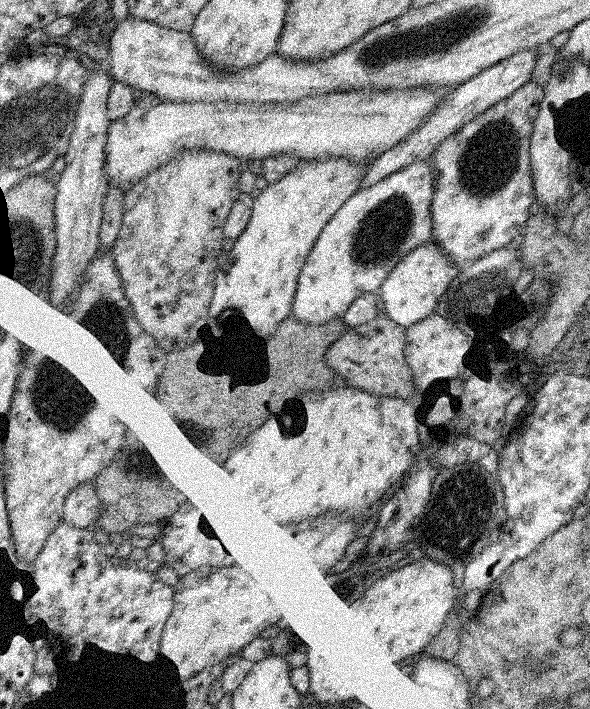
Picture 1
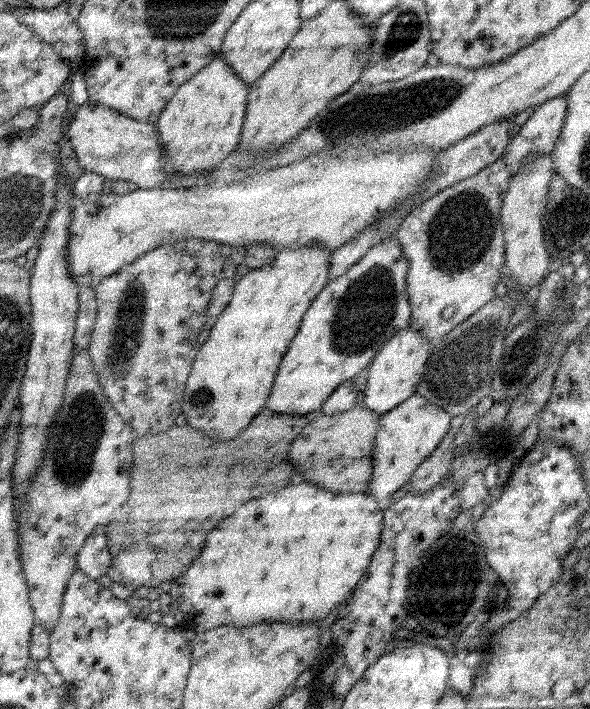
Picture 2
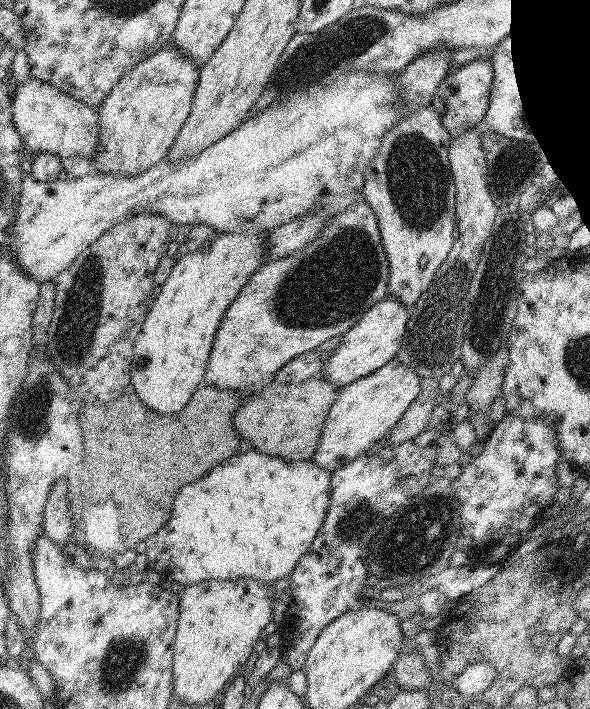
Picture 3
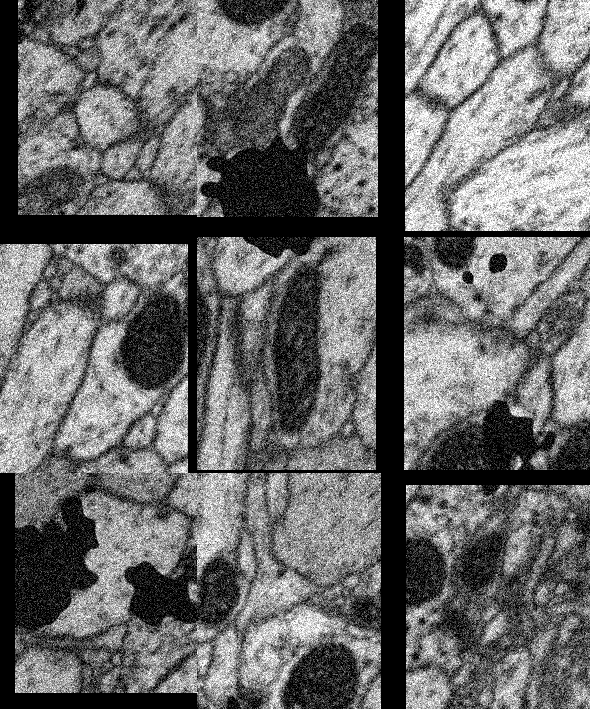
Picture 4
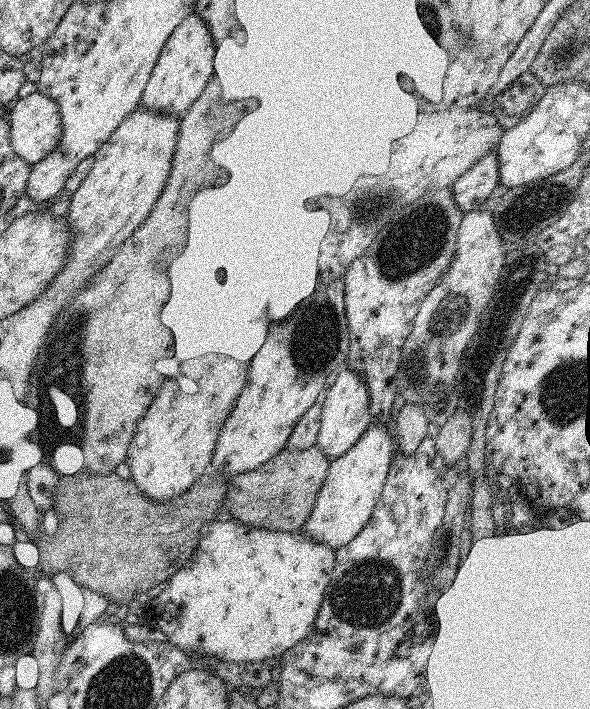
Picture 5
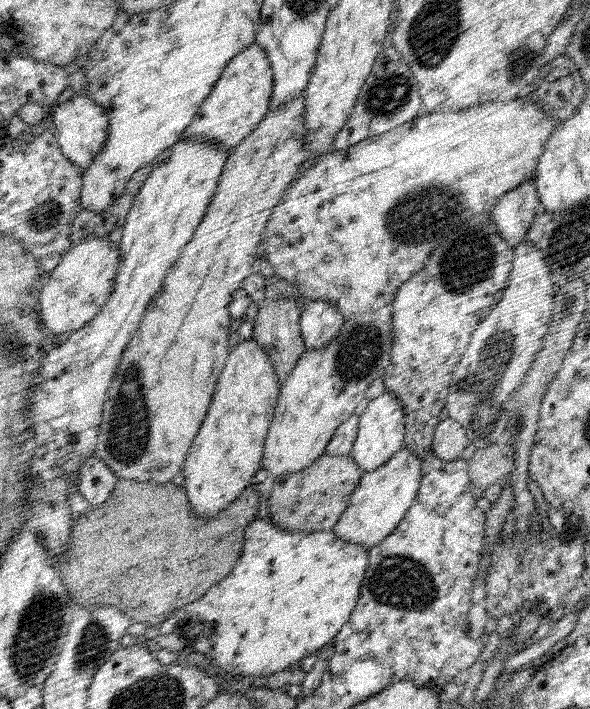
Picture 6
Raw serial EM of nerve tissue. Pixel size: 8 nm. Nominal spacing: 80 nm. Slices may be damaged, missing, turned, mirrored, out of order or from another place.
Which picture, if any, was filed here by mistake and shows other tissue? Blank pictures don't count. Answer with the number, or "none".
none

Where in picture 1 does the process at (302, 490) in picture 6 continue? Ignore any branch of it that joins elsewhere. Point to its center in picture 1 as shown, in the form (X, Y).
(374, 361)

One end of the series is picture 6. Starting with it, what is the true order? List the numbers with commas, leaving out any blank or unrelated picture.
6, 5, 4, 3, 2, 1

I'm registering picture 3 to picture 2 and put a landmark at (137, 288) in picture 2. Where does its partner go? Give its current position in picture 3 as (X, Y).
(93, 269)

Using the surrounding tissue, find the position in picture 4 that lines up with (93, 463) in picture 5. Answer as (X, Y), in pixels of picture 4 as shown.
(323, 434)

